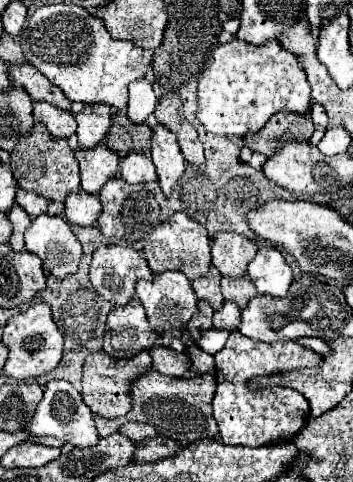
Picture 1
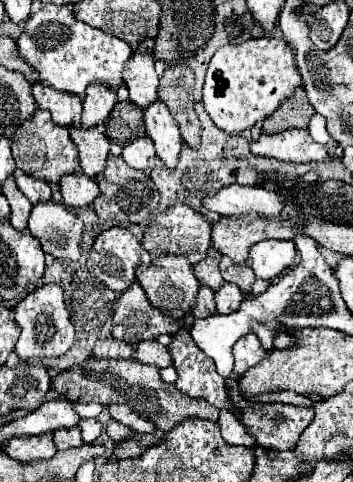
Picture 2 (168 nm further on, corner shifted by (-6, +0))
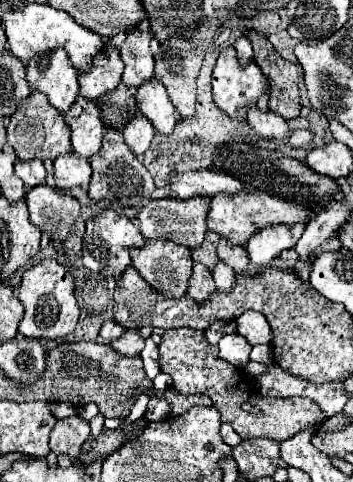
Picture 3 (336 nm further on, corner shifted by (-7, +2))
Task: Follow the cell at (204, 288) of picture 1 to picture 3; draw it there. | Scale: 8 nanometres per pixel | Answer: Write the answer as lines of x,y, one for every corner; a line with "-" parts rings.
207,232
205,234
205,240
199,244
199,246
195,246
193,250
191,250
191,256
193,256
193,262
199,262
199,264
205,264
209,270
217,264
217,252
215,252
215,248
217,248
217,242
219,242
219,236
215,234
215,232

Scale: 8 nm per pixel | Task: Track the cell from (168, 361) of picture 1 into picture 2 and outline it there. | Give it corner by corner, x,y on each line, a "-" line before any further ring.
158,340
140,342
136,346
136,360
142,364
154,364
158,368
172,366
172,356
166,346
162,346

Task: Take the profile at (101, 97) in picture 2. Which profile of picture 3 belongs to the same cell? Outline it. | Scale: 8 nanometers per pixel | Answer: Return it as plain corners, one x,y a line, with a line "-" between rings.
103,38
107,44
99,56
93,58
93,66
87,72
79,72
81,96
99,98
105,92
117,88
123,74
123,62
119,58
119,50
111,44
111,38

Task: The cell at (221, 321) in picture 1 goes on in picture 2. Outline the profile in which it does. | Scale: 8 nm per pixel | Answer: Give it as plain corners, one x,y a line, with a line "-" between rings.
224,282
222,288
216,292
216,308
218,314
232,314
240,308
242,302
242,292
238,290
238,286

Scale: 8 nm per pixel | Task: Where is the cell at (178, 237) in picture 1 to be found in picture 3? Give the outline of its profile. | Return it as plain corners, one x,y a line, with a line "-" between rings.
193,196
193,198
161,198
161,200
151,200
149,204
145,204
137,216
139,222
139,230
145,236
145,240
153,240
153,238
165,238
165,240
173,240
177,244
195,248
197,244
203,242
207,226
205,226
205,218
207,218
207,198
205,196

